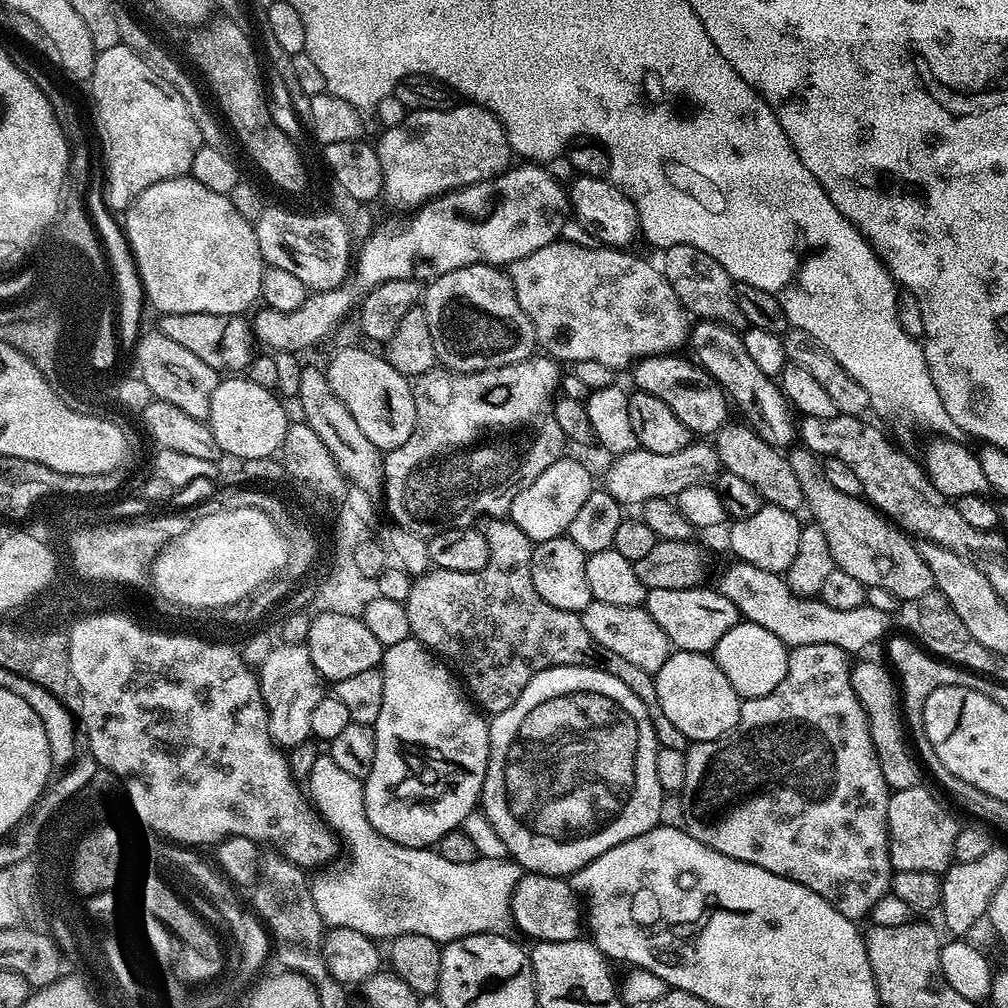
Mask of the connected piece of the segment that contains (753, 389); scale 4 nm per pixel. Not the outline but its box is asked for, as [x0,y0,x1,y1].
[691,320,798,450]

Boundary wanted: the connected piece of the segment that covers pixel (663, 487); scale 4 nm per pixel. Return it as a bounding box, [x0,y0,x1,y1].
[602,442,722,506]

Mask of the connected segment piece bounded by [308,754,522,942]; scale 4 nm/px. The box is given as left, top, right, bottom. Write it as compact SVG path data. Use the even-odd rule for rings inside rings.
M324 754L324 756L318 757L317 760L313 762L312 769L308 772L308 786L312 790L312 796L310 792L310 800L314 805L315 811L319 813L322 820L325 820L325 822L344 839L344 848L348 851L348 857L346 857L345 860L340 860L337 864L330 865L325 872L318 873L316 877L313 875L310 880L313 900L316 903L317 912L324 920L325 925L331 926L332 928L342 928L349 933L361 932L364 936L377 936L378 939L385 940L385 942L391 941L393 938L401 936L402 934L422 934L426 938L437 942L447 942L457 940L463 936L473 936L479 932L503 933L505 931L504 923L509 923L510 920L512 891L518 886L522 875L522 869L515 860L511 858L486 858L485 856L480 856L474 862L450 862L446 858L442 858L439 851L433 850L432 848L407 848L401 844L395 844L393 840L383 836L380 831L368 821L368 815L364 809L364 786L361 777L346 774L346 770L342 770L342 766L338 766L338 762L334 762L331 755Z

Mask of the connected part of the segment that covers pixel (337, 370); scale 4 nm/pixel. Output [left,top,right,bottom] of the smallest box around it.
[326,348,416,450]

